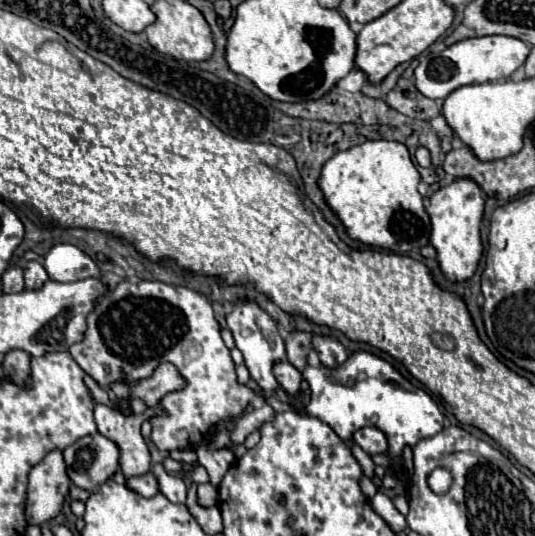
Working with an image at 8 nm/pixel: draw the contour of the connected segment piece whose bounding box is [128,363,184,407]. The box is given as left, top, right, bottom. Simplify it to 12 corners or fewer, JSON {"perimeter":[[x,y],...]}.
{"perimeter":[[160,363],[152,377],[130,387],[130,399],[140,397],[148,407],[184,387],[170,363]]}

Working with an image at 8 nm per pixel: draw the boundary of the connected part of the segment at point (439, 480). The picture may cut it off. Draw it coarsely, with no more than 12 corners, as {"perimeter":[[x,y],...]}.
{"perimeter":[[436,467],[428,477],[430,487],[446,493],[452,485],[450,471]]}

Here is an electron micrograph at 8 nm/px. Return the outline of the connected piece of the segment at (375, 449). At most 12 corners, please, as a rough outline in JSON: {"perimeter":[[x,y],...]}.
{"perimeter":[[364,427],[354,433],[366,453],[386,453],[388,441],[378,427]]}

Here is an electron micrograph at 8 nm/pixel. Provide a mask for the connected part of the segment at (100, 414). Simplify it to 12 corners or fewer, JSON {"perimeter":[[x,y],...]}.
{"perimeter":[[96,405],[98,431],[120,447],[126,477],[152,469],[140,423],[160,411],[122,415]]}

